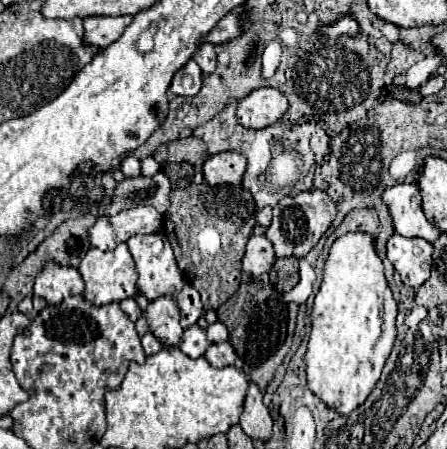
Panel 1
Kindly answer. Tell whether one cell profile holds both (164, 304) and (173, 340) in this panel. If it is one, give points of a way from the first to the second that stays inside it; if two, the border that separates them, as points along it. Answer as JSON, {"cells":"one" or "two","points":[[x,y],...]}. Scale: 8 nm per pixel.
{"cells":"one","points":[[167,319],[171,325]]}

